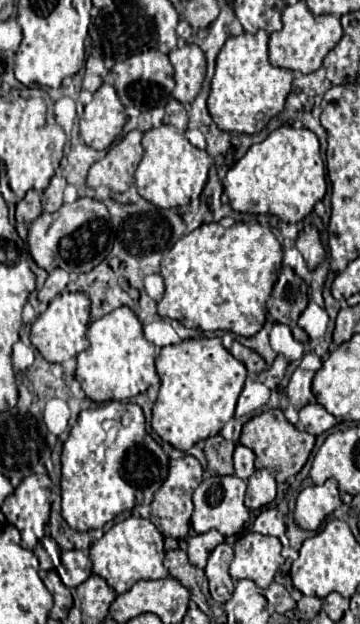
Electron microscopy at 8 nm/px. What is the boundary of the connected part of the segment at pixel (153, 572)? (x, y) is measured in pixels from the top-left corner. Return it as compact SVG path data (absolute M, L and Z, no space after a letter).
M132 515L132 517L116 523L108 533L104 533L102 539L94 541L90 547L90 559L94 565L92 571L96 575L100 575L102 579L106 579L108 585L116 593L126 593L136 581L142 581L142 579L164 579L164 577L168 577L168 571L162 565L162 561L164 561L164 537L148 519L142 519L140 515Z

